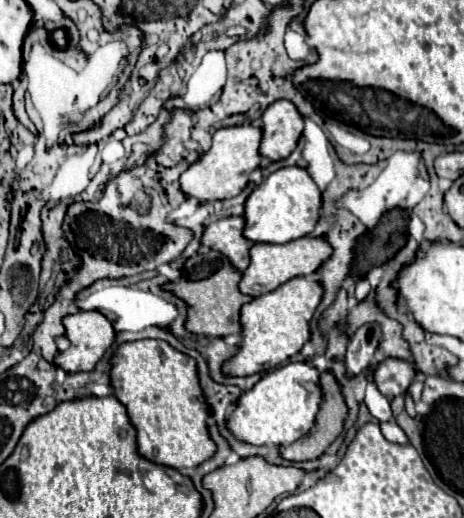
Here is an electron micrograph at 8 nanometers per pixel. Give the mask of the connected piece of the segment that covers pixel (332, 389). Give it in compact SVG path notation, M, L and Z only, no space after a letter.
M328 370L328 372L322 372L320 386L324 388L324 404L320 406L320 416L316 418L316 428L312 428L312 432L308 432L306 438L300 438L300 440L292 442L290 446L282 448L282 456L286 460L302 462L302 460L320 458L344 430L348 406L346 406L340 382Z

